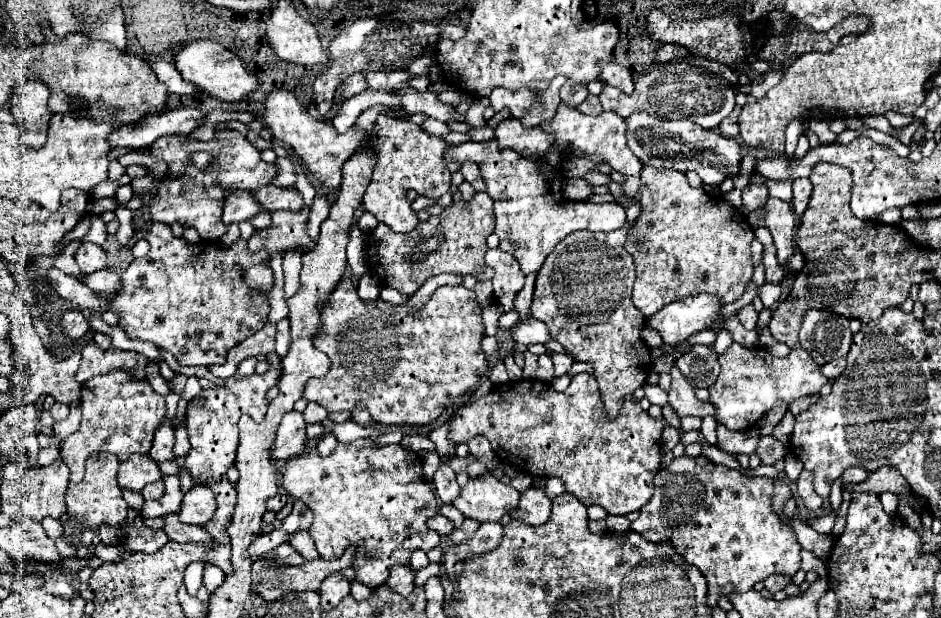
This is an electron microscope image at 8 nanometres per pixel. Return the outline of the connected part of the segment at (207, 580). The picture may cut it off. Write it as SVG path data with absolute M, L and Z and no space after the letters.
M205 564L205 572L203 572L203 586L209 590L209 592L213 592L217 586L219 586L219 582L225 578L225 574L221 572L221 568L217 568L217 566L211 566L211 564Z

